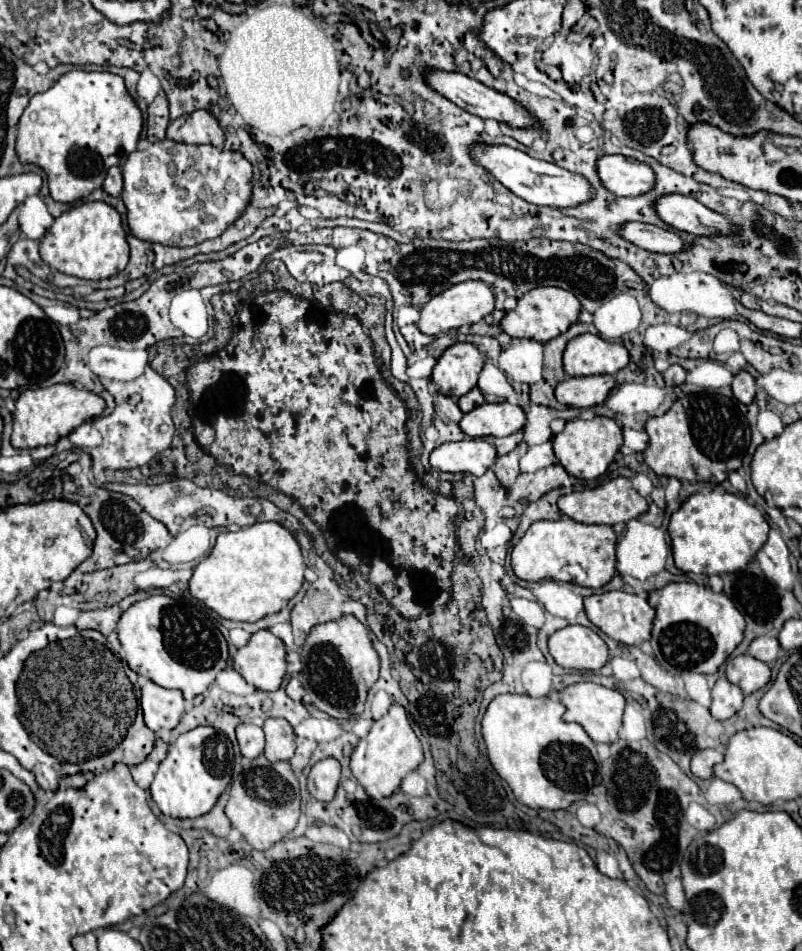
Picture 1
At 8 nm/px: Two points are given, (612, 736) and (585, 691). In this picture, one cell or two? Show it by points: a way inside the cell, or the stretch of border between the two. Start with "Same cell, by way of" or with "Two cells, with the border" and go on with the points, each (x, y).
Same cell, by way of (598, 712)

